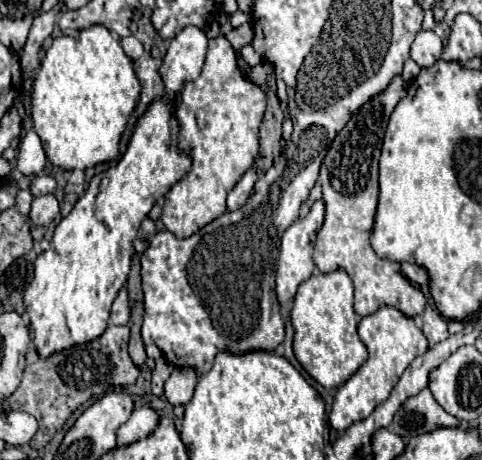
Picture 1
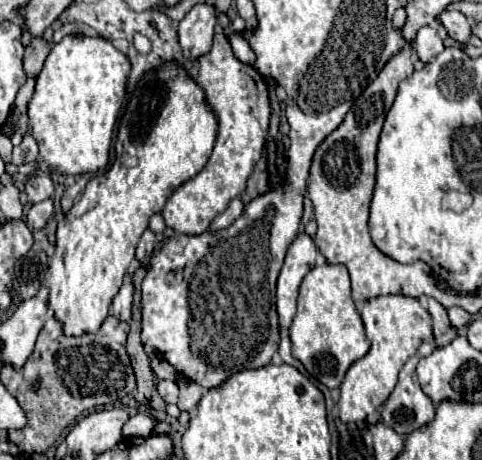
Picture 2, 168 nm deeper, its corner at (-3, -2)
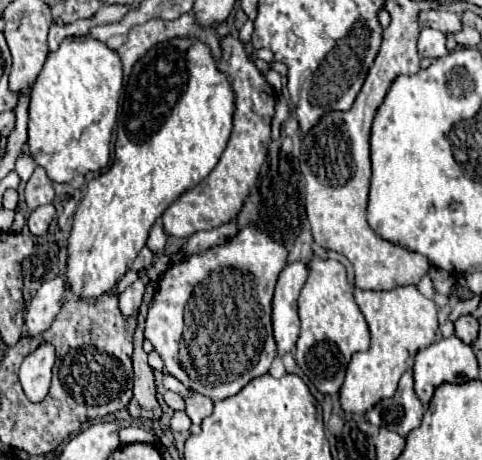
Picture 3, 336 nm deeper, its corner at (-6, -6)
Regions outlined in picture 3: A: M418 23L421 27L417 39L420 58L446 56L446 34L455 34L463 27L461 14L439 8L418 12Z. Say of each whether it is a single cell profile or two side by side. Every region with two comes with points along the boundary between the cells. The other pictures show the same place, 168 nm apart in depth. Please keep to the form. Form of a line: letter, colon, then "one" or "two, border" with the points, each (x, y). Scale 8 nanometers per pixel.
A: two, border (421, 28), (429, 26), (441, 30), (445, 34)

